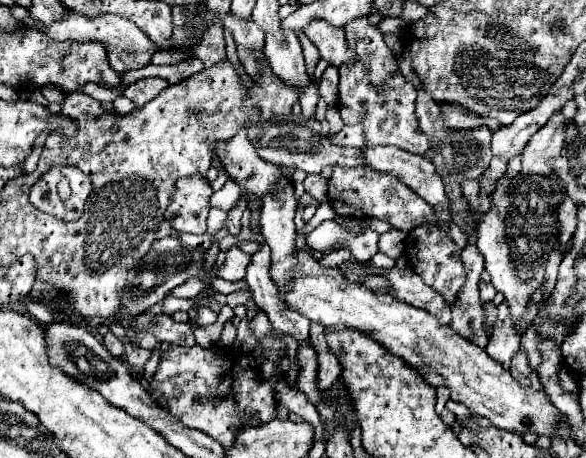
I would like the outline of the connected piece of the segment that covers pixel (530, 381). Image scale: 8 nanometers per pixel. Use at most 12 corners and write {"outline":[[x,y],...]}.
{"outline":[[524,352],[512,358],[510,372],[524,386],[542,388]]}

